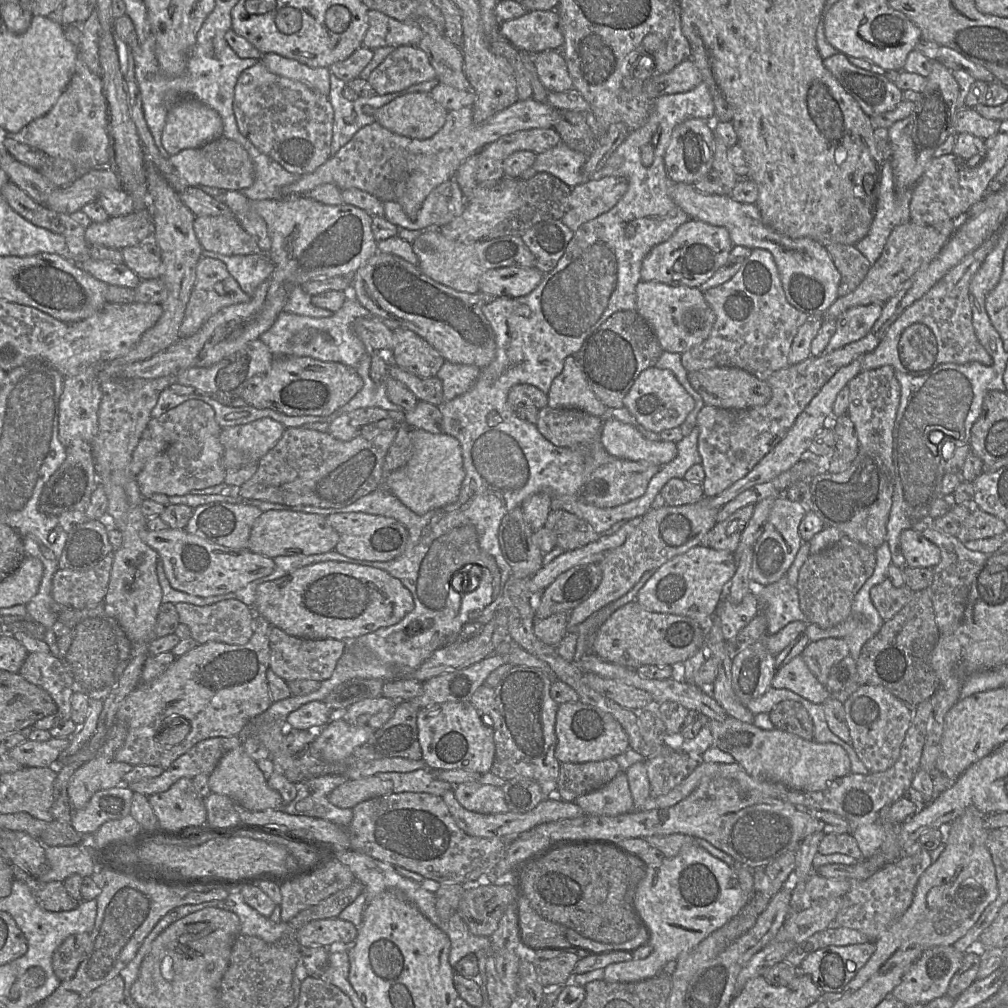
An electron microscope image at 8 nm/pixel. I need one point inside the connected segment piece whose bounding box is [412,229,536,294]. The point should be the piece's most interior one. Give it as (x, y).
(457, 265)

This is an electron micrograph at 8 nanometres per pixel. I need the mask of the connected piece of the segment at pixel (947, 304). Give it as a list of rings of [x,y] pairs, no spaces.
[[[998,233],[966,255],[920,299],[908,306],[889,326],[877,347],[861,358],[861,371],[889,365],[896,371],[924,375],[943,363],[979,362],[990,366],[992,357],[978,341],[973,328],[969,287],[973,275],[997,241]]]

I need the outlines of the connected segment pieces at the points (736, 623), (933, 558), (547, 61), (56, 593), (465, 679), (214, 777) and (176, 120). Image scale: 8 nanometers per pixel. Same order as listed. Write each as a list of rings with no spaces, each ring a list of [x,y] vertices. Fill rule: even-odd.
[[[754,591],[745,595],[739,604],[733,604],[723,597],[716,607],[715,614],[720,620],[723,637],[733,639],[759,612],[759,603]]]
[[[913,528],[901,532],[900,547],[911,568],[934,568],[941,560],[939,547]]]
[[[543,51],[531,55],[537,76],[548,92],[573,89],[572,79],[561,51]]]
[[[113,554],[106,555],[87,571],[58,569],[52,578],[51,595],[60,608],[85,609],[102,604],[107,592]]]
[[[491,654],[469,667],[446,672],[424,681],[422,694],[405,701],[411,701],[419,709],[443,702],[470,702],[471,696],[481,685],[485,684],[488,675],[504,663],[507,663],[506,657]]]
[[[243,744],[227,752],[220,759],[210,774],[208,783],[212,793],[228,796],[249,811],[281,810],[283,805],[281,795],[269,787],[267,779],[259,769],[257,762],[247,755]]]
[[[194,98],[173,106],[167,115],[162,144],[169,156],[199,148],[223,136],[223,122],[214,109]]]

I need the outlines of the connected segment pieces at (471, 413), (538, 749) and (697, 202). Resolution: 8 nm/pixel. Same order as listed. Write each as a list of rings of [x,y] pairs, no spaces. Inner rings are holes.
[[[462,394],[454,399],[443,402],[438,405],[438,408],[442,414],[442,431],[444,434],[450,435],[456,438],[462,449],[463,467],[465,470],[465,477],[461,485],[460,493],[457,500],[451,504],[432,509],[424,515],[418,515],[406,507],[392,492],[386,487],[379,487],[373,492],[366,494],[353,503],[340,508],[318,508],[314,506],[288,506],[284,504],[270,503],[260,500],[242,499],[241,497],[223,496],[221,494],[213,495],[190,495],[172,496],[169,497],[169,503],[171,505],[183,504],[195,509],[200,505],[205,505],[212,502],[229,502],[229,503],[246,503],[258,507],[262,512],[269,510],[284,510],[292,512],[303,512],[309,514],[322,515],[324,517],[334,513],[349,513],[349,512],[361,512],[366,514],[384,516],[394,518],[408,531],[408,539],[405,549],[402,554],[389,561],[366,561],[349,558],[342,555],[335,550],[316,555],[285,555],[277,556],[273,558],[275,563],[275,569],[273,572],[265,577],[259,578],[247,584],[245,587],[231,593],[210,596],[210,597],[198,597],[186,594],[184,592],[173,589],[165,575],[161,560],[158,558],[156,567],[157,578],[162,590],[162,603],[189,603],[196,606],[206,606],[217,603],[222,600],[236,599],[249,607],[253,607],[256,600],[257,588],[260,584],[279,579],[298,568],[311,565],[324,561],[341,561],[351,564],[359,564],[369,567],[375,567],[382,569],[398,578],[403,585],[411,592],[414,600],[414,609],[406,614],[404,618],[398,623],[389,626],[379,628],[378,630],[362,635],[353,640],[357,643],[367,647],[375,658],[370,662],[360,660],[349,651],[345,651],[338,660],[336,668],[330,678],[321,682],[318,690],[311,692],[303,696],[294,696],[272,703],[272,705],[261,715],[252,719],[243,730],[238,734],[241,738],[245,736],[251,736],[254,733],[254,725],[256,727],[260,724],[269,724],[274,720],[286,719],[286,717],[293,711],[296,711],[302,705],[308,702],[317,700],[324,701],[325,697],[339,684],[353,679],[380,679],[385,682],[411,678],[412,673],[437,649],[443,647],[449,643],[452,643],[459,637],[459,632],[462,625],[470,622],[480,620],[482,625],[485,625],[493,616],[496,608],[501,602],[503,596],[503,588],[512,575],[510,565],[507,563],[502,555],[499,540],[498,529],[503,516],[510,510],[522,505],[523,501],[530,495],[547,492],[554,498],[560,498],[562,500],[562,509],[578,516],[581,519],[586,520],[593,529],[599,533],[604,534],[611,529],[614,525],[620,522],[627,522],[628,520],[642,517],[648,510],[652,508],[652,503],[655,497],[661,492],[661,489],[665,484],[673,478],[684,478],[687,470],[695,465],[702,464],[702,458],[698,452],[698,436],[699,429],[693,428],[692,432],[684,436],[681,441],[677,442],[677,455],[676,457],[662,466],[657,474],[655,474],[650,480],[646,492],[639,498],[629,501],[625,504],[600,508],[594,505],[587,504],[580,497],[579,493],[582,486],[586,483],[591,473],[603,464],[612,462],[617,459],[603,448],[601,442],[594,445],[591,450],[576,450],[565,447],[557,447],[549,442],[538,431],[535,424],[528,423],[520,420],[516,413],[507,404],[505,408],[493,409],[490,404],[482,407],[482,400],[476,403],[472,400],[472,397],[466,397],[467,394]],[[496,411],[501,416],[501,422],[497,425],[491,426],[488,424],[488,415]],[[392,634],[398,634],[398,642],[389,642],[389,637]]]
[[[513,666],[494,688],[501,725],[494,729],[495,755],[490,772],[505,780],[532,779],[540,785],[544,799],[556,795],[561,766],[555,757],[559,704],[550,695],[552,681],[552,675],[538,668]]]
[[[672,183],[670,197],[691,220],[725,227],[734,245],[766,249],[774,258],[787,301],[807,315],[823,314],[839,297],[840,272],[826,248],[811,238],[792,239],[765,225],[756,204],[740,203],[729,195],[706,195],[693,185]]]

